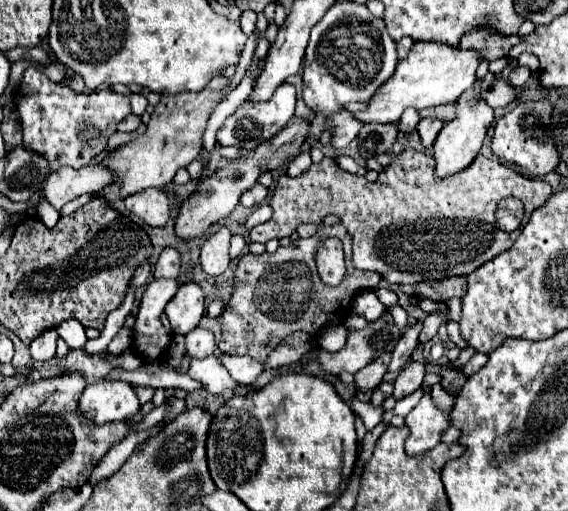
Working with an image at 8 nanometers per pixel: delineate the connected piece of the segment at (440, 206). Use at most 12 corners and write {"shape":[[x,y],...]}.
{"shape":[[404,149],[376,183],[324,157],[280,175],[266,243],[336,213],[388,283],[470,275],[552,189],[478,155],[438,177]]}

